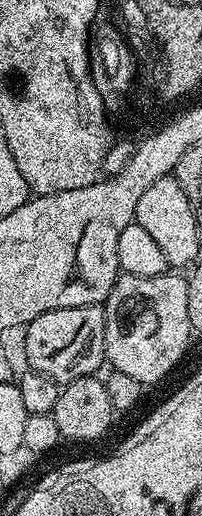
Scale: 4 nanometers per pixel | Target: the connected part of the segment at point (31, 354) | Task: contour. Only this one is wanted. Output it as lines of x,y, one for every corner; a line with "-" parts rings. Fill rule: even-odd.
101,306
59,308
35,316
24,327
25,358
28,369
38,370
43,376
64,384
98,373
105,357
105,312

